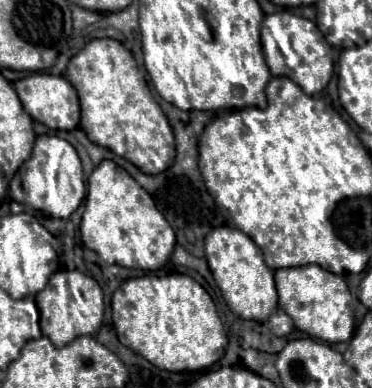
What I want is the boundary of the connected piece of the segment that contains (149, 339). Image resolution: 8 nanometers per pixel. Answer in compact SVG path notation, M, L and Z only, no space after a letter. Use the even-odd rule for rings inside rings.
M153 273L145 274L135 279L127 279L115 293L111 300L112 321L115 332L121 343L133 351L137 351L141 357L145 357L149 363L153 363L159 369L165 371L199 371L215 365L227 347L227 335L223 331L223 323L217 315L215 303L209 297L209 293L191 277L179 273L171 273L159 277Z

